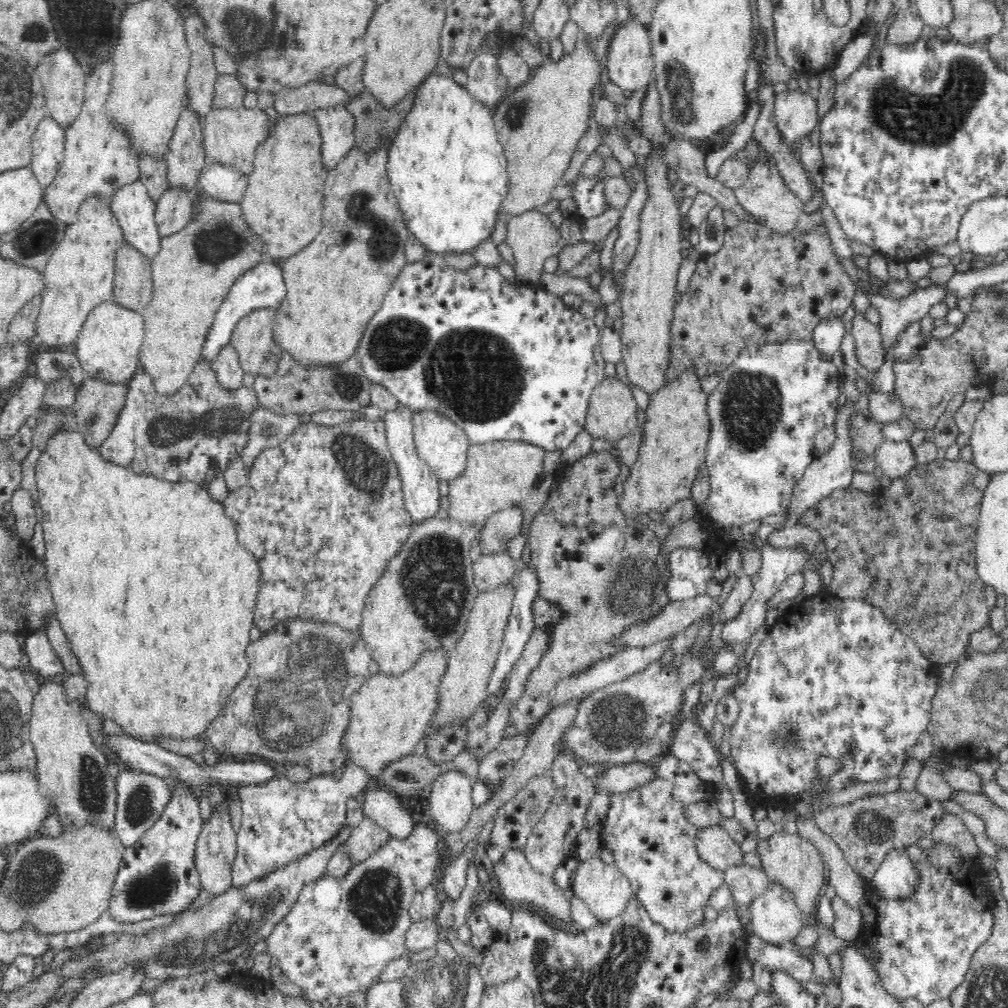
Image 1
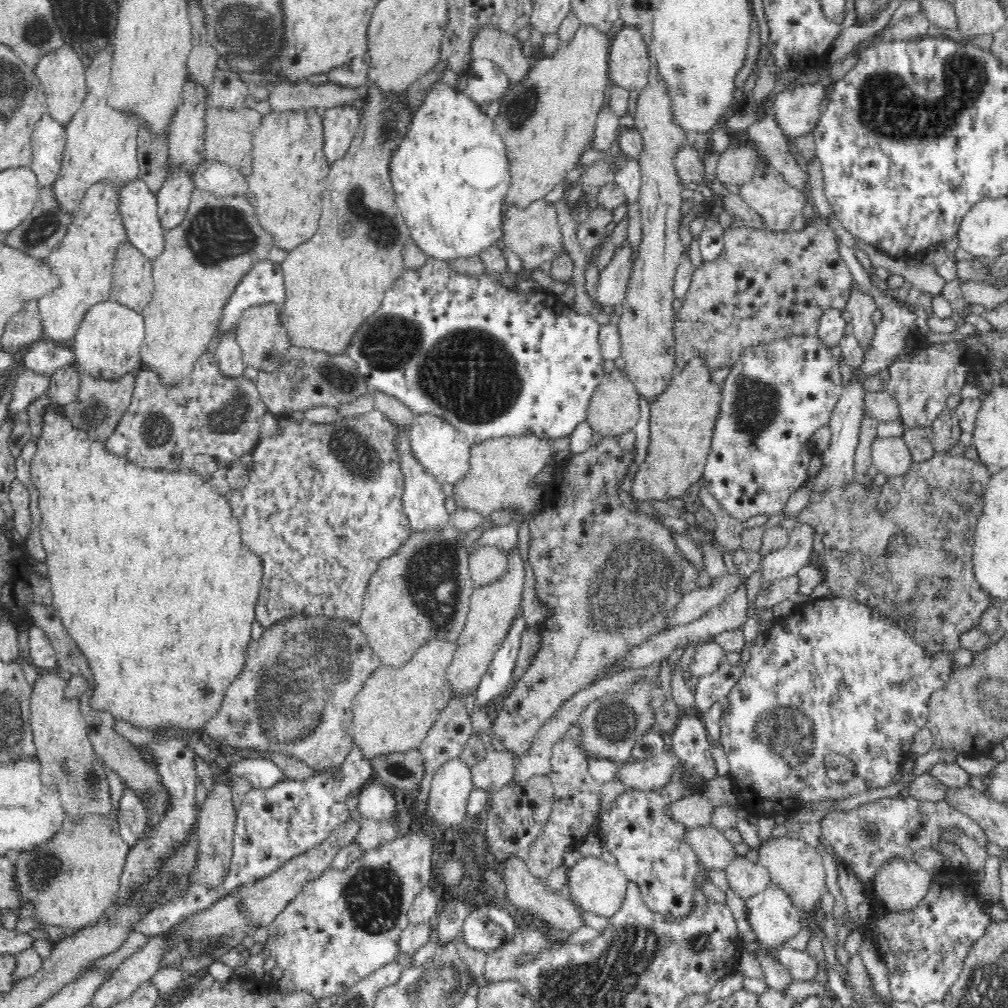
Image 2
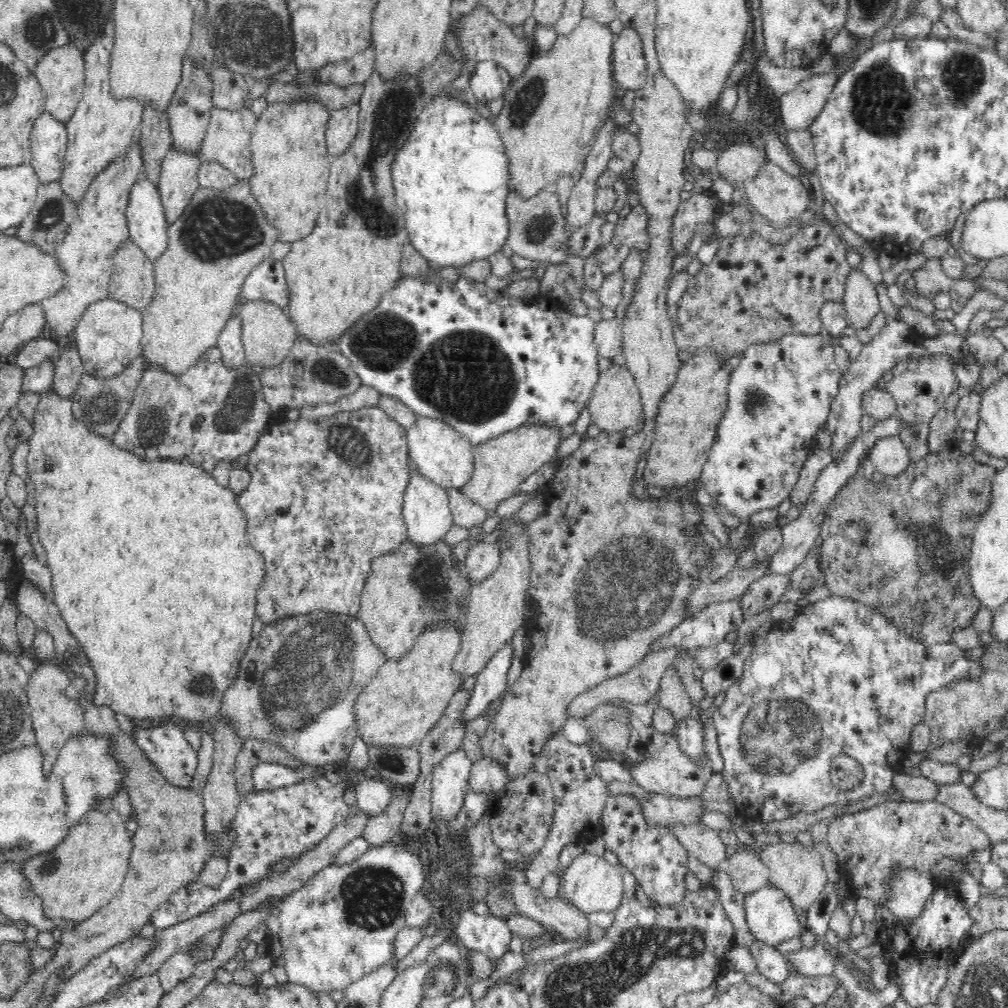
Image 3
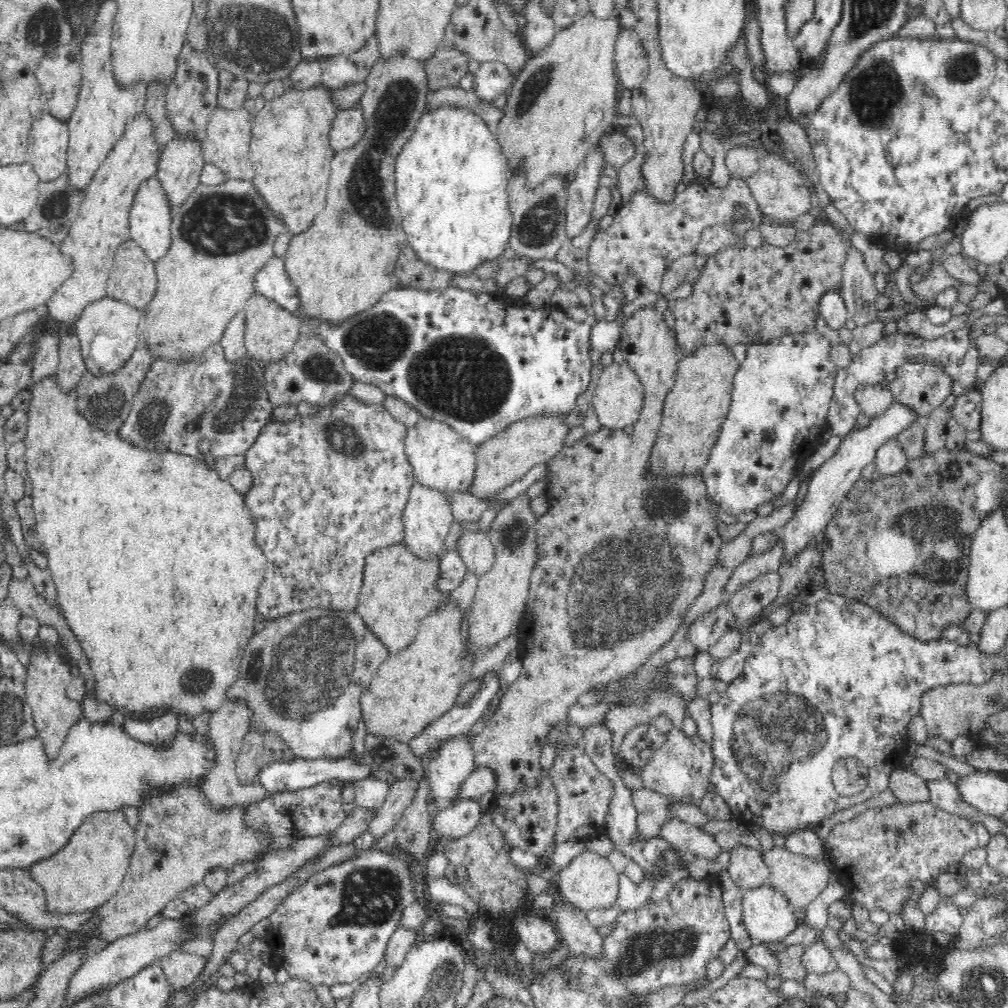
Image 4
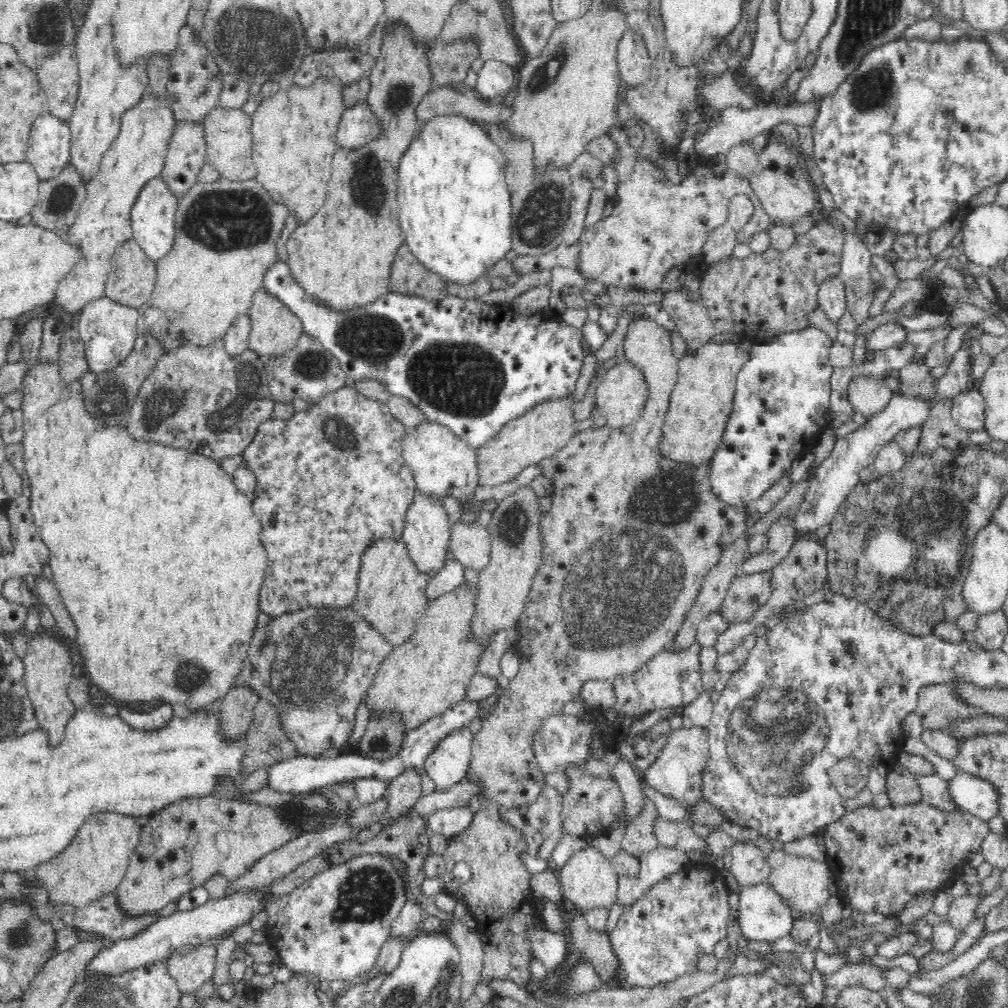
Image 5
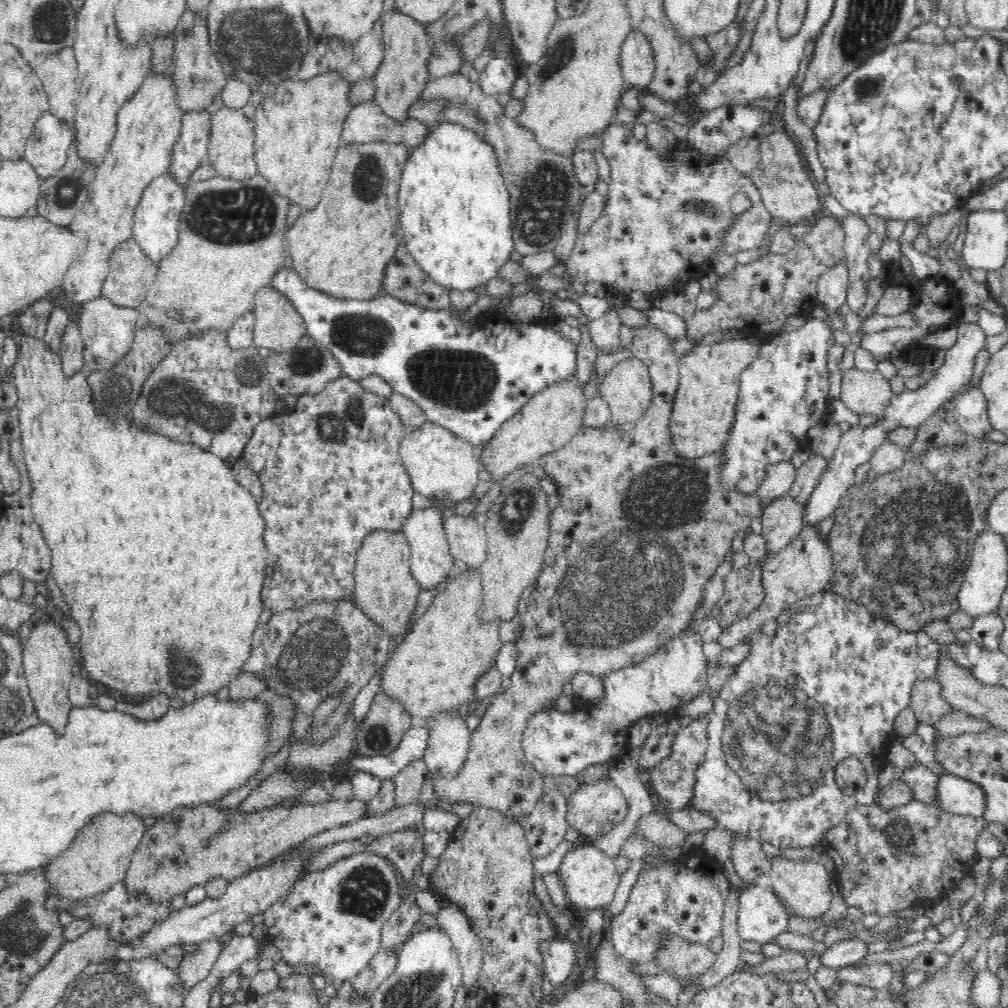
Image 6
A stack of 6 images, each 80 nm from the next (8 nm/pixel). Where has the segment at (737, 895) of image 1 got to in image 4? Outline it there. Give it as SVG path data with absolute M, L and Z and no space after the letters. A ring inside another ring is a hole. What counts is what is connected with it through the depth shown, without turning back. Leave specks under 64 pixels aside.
M738 844L730 851L730 862L726 872L738 886L747 889L767 884L771 870L758 849Z

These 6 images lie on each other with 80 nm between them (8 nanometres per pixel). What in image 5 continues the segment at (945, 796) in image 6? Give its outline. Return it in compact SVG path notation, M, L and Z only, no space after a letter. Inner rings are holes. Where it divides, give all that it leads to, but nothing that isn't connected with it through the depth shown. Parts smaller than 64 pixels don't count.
M957 771L954 778L946 780L949 800L955 806L956 810L963 813L970 813L982 820L988 821L997 815L997 794L991 784L980 780L979 778L970 776L969 774Z

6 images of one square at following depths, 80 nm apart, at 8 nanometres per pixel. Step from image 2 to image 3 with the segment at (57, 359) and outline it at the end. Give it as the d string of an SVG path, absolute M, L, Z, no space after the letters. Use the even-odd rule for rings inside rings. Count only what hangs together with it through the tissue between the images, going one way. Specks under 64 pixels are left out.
M45 334L36 339L30 339L16 350L16 365L25 370L32 366L38 366L42 359L50 357L52 361L60 357L60 346Z

